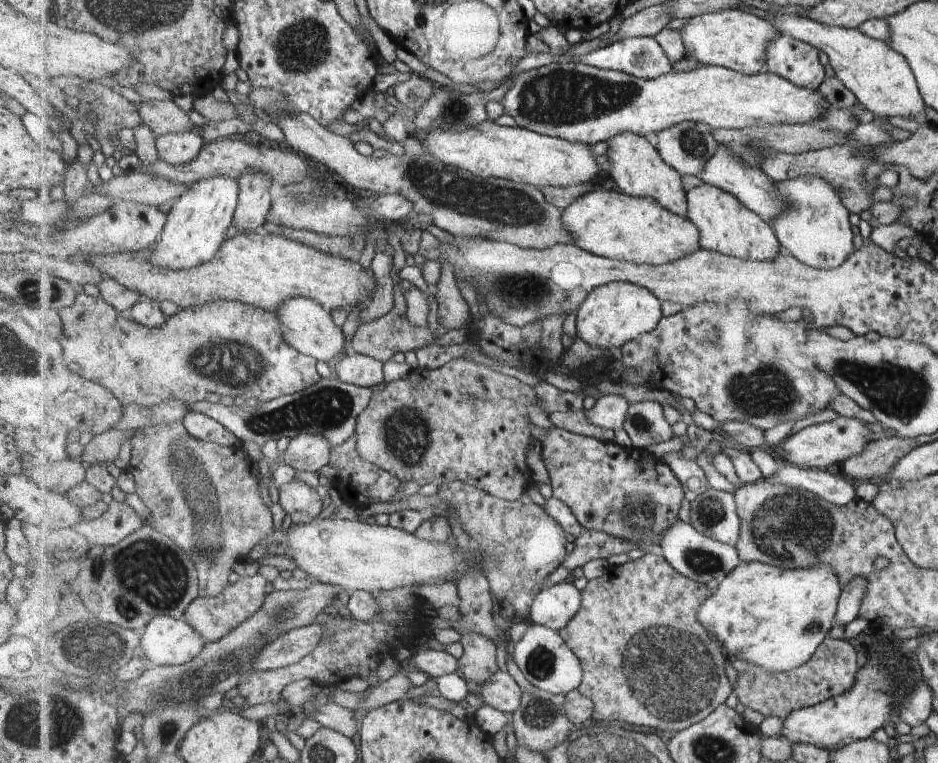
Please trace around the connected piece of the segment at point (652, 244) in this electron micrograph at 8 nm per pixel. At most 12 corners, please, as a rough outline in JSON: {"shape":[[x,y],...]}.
{"shape":[[597,186],[563,212],[575,244],[664,265],[702,248],[656,198]]}

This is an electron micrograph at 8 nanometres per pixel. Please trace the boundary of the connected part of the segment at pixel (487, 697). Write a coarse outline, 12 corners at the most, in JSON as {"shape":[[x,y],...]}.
{"shape":[[497,671],[482,688],[484,704],[515,713],[523,698],[509,672]]}

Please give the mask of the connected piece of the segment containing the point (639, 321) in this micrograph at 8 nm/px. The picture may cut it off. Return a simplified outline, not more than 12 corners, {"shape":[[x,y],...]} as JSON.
{"shape":[[627,281],[598,286],[577,314],[590,346],[655,330],[663,301]]}

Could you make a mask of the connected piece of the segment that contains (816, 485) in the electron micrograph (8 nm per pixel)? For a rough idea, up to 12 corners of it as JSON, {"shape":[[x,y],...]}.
{"shape":[[779,461],[770,483],[843,506],[857,498],[843,472]]}

